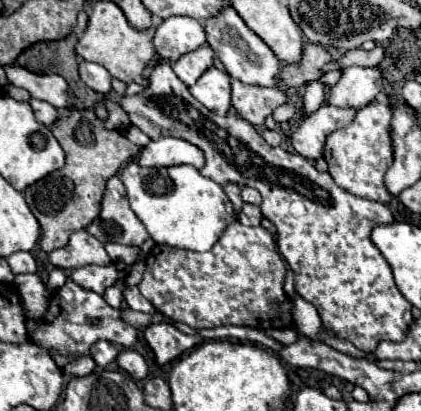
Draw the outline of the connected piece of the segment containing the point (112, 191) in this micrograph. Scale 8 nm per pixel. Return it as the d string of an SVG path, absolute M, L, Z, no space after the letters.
M112 176L106 184L102 212L86 228L88 234L96 236L102 244L118 242L124 246L142 246L148 240L144 224L130 210L126 188L118 176Z

